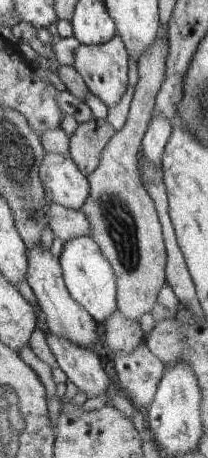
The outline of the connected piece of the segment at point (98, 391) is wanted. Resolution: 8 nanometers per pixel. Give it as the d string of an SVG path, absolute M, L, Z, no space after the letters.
M46 332L50 350L60 370L80 392L92 399L103 395L111 383L103 370L97 352L88 350Z

